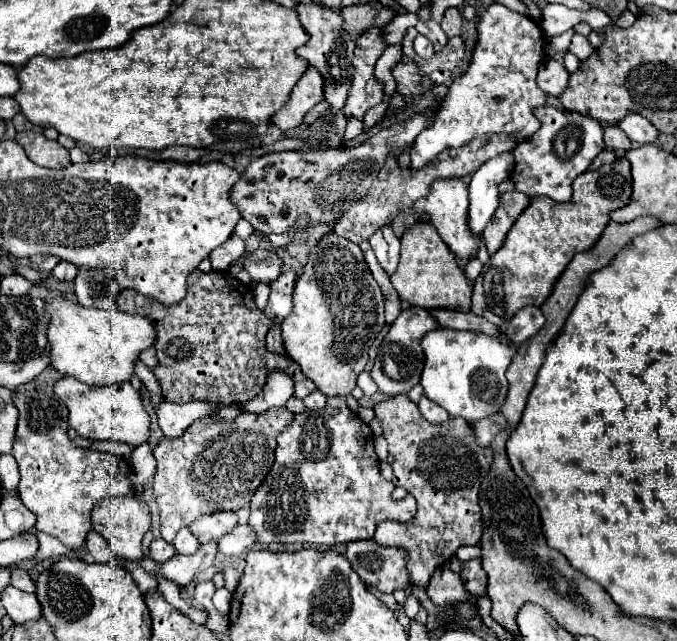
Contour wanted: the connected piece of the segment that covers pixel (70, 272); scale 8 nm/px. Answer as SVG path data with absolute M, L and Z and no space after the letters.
M64 260L52 270L52 276L56 280L62 280L62 282L72 282L76 278L76 274L78 274L78 268L70 262L64 262Z

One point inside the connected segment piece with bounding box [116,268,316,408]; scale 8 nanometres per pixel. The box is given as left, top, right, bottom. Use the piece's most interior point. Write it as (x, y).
(211, 346)

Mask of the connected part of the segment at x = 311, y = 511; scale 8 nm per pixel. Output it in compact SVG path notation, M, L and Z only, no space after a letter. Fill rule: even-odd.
M332 396L326 402L324 410L304 410L294 416L294 420L286 426L284 432L278 434L278 446L276 446L276 460L262 482L262 486L256 490L256 504L262 504L264 508L264 520L262 510L256 510L252 514L252 520L256 520L256 534L260 544L348 544L354 540L368 540L374 536L374 528L382 520L396 520L396 522L408 522L416 514L416 502L412 496L406 496L400 502L394 502L390 498L394 484L384 480L380 474L380 460L374 450L374 438L368 424L360 420L358 414L354 414L346 398Z

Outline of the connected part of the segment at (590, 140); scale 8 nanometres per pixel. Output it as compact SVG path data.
M542 106L534 114L542 122L542 126L536 134L532 134L512 150L516 164L510 178L514 182L514 188L530 198L548 196L554 202L568 202L572 196L572 180L578 174L586 172L592 160L604 150L604 130L600 122L590 116L558 110L552 106Z

